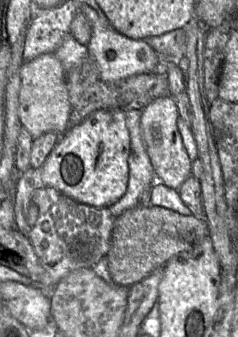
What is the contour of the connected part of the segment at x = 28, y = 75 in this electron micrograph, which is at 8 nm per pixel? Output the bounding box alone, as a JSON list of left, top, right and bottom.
[18,53,71,139]

